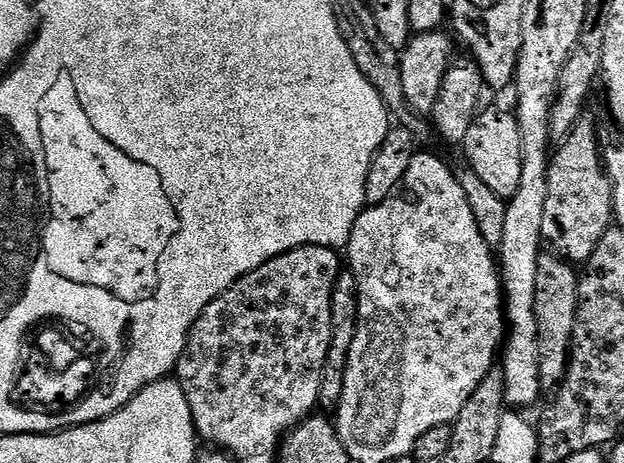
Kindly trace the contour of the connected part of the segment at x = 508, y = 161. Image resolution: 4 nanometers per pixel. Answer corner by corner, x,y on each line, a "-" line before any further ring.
481,108
470,123
470,131
466,131
462,152
463,160
477,173
478,179
482,179
482,183
494,191
494,195
507,199
518,191
518,183
522,183
522,135
518,131
515,112

